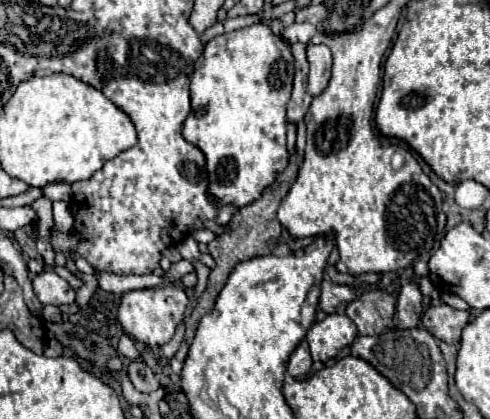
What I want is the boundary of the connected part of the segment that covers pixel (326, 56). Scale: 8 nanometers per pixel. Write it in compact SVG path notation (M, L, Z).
M310 46L306 50L308 62L310 62L310 74L308 74L308 86L306 92L310 96L322 94L330 82L330 68L332 68L332 52L328 46Z

